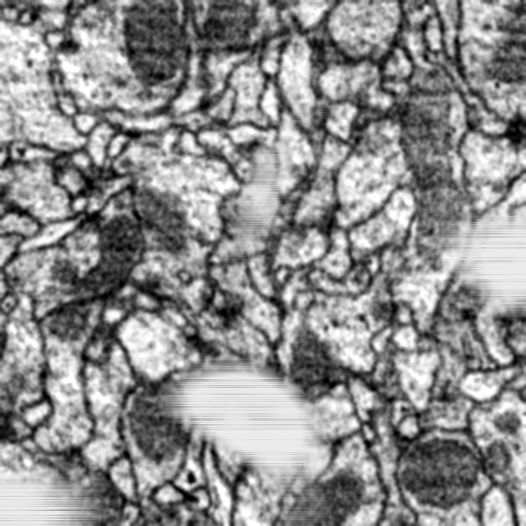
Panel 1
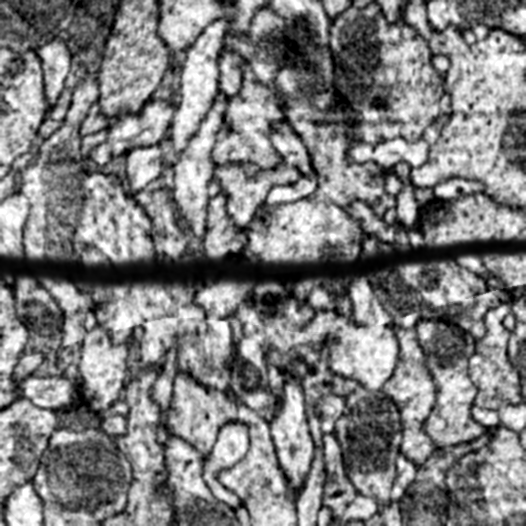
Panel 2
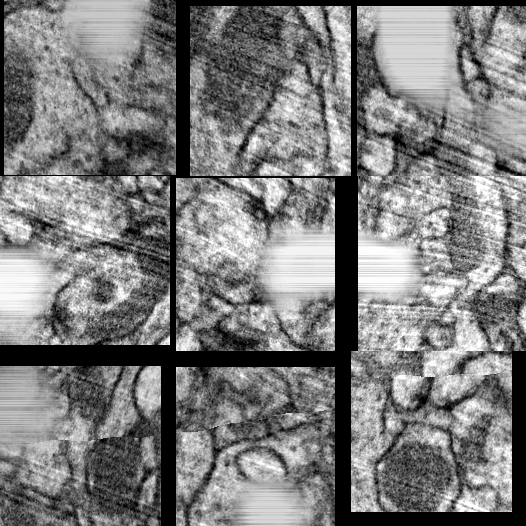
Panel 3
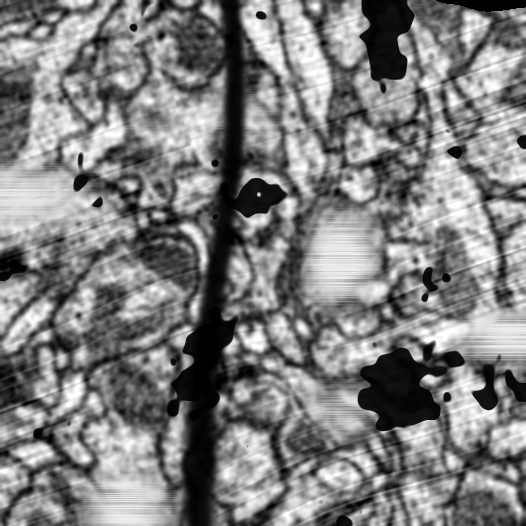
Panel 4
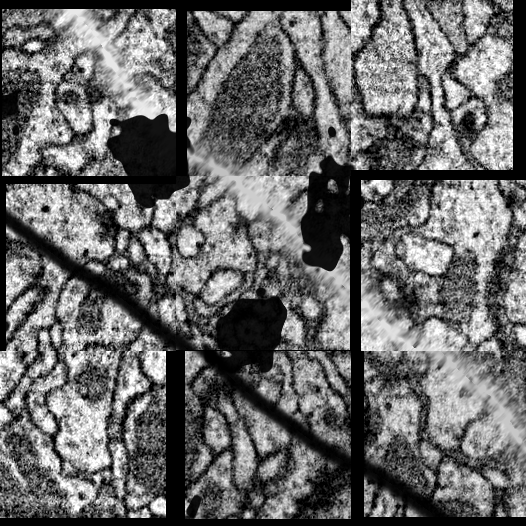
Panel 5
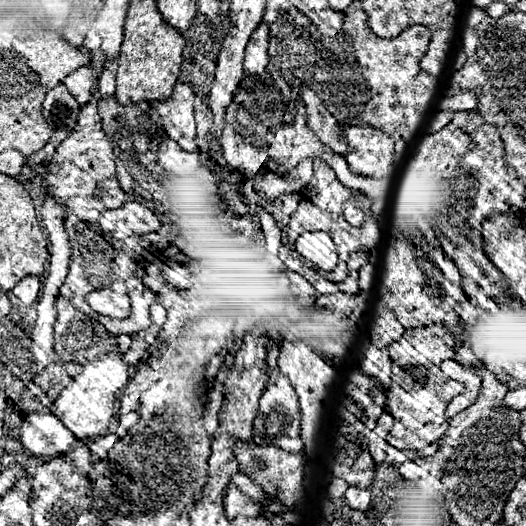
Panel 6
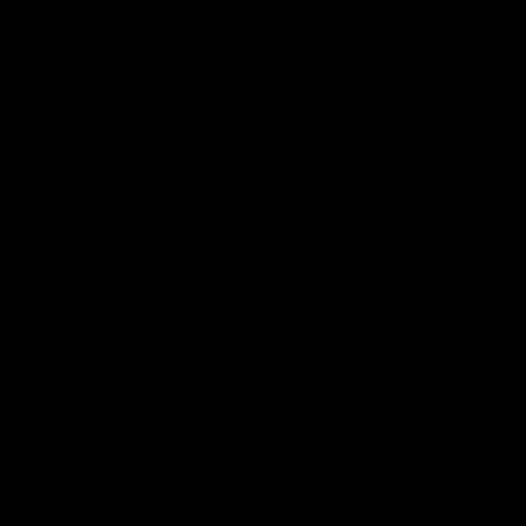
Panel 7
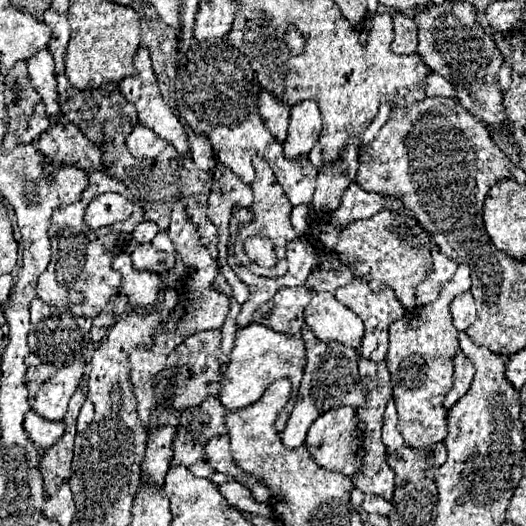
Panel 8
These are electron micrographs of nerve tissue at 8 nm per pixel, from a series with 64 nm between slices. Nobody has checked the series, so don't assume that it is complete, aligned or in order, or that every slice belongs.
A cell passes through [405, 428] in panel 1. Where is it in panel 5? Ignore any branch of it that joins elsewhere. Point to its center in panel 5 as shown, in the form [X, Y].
[429, 454]

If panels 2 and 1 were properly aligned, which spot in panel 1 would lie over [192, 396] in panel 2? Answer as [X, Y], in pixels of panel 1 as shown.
[326, 396]

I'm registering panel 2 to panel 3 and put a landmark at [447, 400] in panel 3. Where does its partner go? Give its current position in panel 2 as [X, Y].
[60, 406]

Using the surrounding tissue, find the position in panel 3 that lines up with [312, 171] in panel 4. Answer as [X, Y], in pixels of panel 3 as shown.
[346, 144]

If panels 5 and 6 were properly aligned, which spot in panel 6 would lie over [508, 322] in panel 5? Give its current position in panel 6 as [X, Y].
[42, 280]

